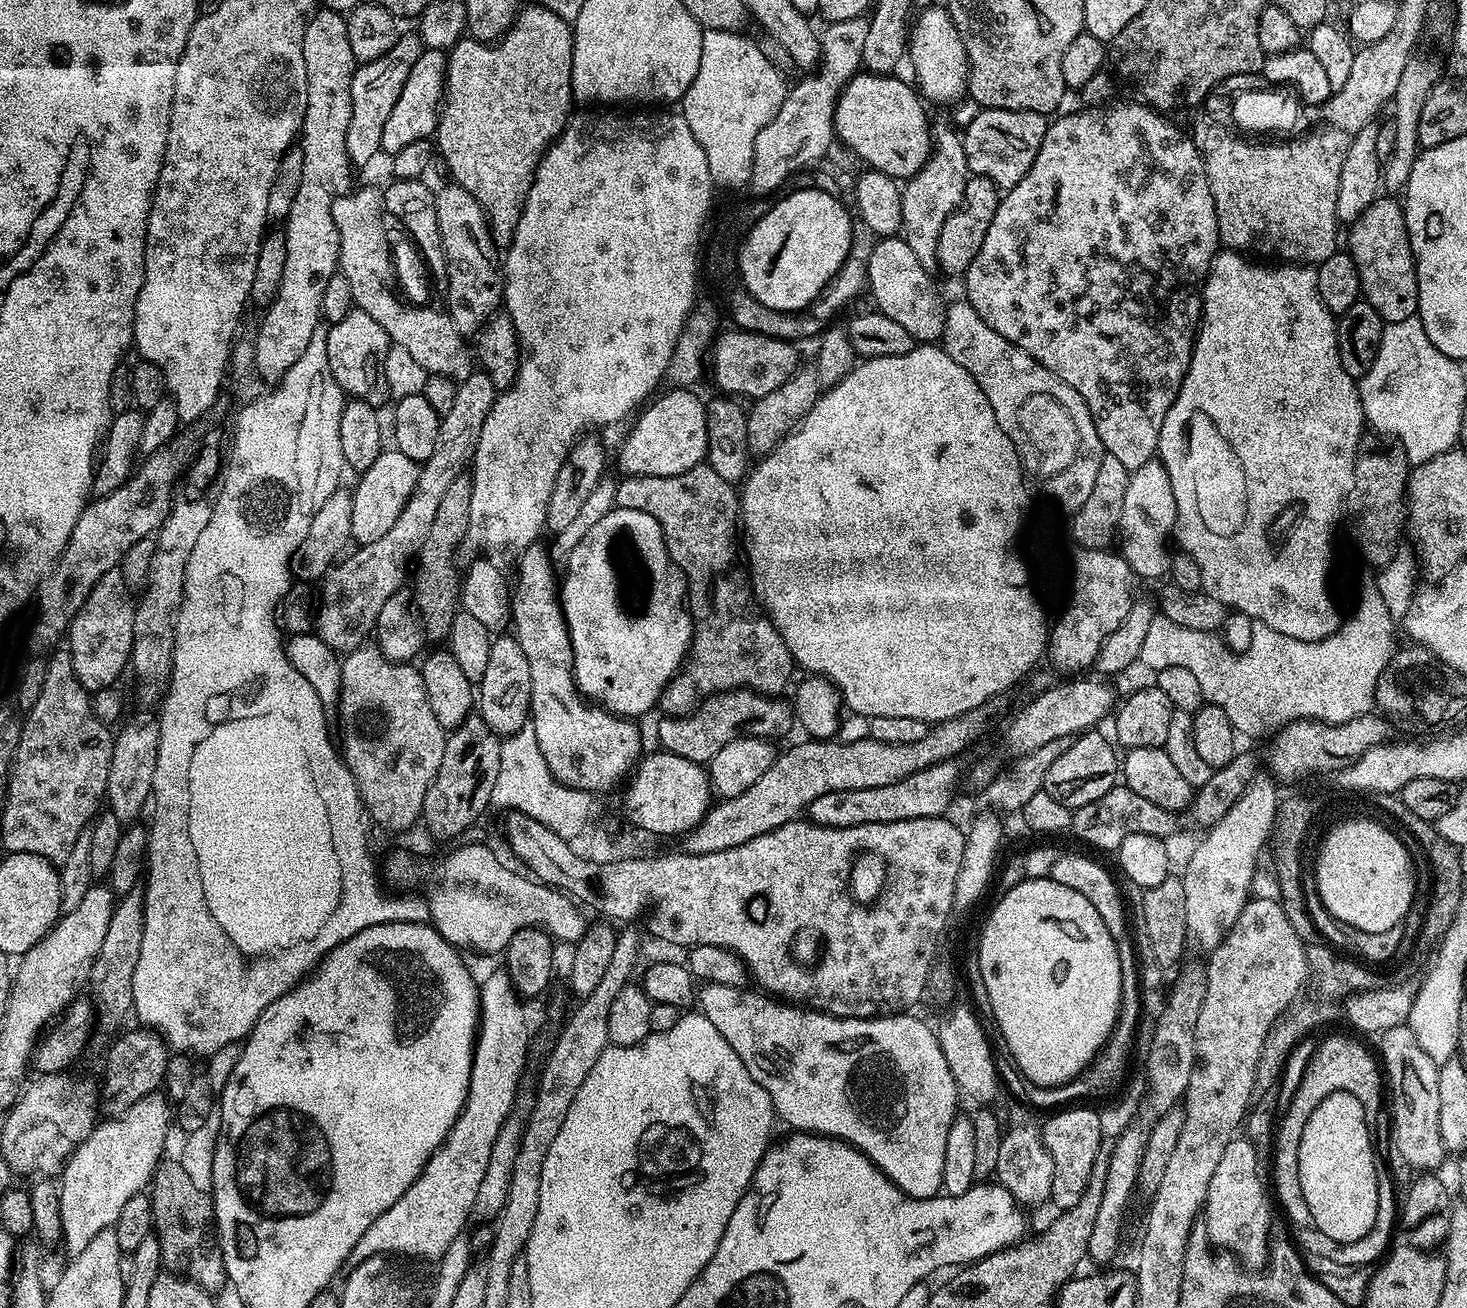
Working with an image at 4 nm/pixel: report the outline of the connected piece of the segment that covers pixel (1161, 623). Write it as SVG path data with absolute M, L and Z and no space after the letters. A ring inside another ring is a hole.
M1371 575L1364 576L1360 580L1360 593L1356 596L1356 609L1352 612L1352 617L1345 619L1341 623L1340 628L1334 634L1330 634L1324 640L1299 640L1298 638L1290 638L1286 634L1278 634L1278 630L1274 630L1274 626L1266 626L1259 622L1253 623L1252 637L1248 640L1248 649L1241 656L1235 656L1226 645L1219 639L1221 638L1215 632L1203 632L1202 630L1190 630L1186 626L1178 626L1178 622L1170 622L1170 618L1156 614L1153 615L1150 622L1150 628L1146 630L1146 642L1142 642L1142 650L1140 651L1139 663L1145 664L1151 670L1159 670L1166 666L1182 666L1186 670L1190 670L1194 674L1194 678L1198 682L1198 686L1202 689L1205 701L1214 706L1218 706L1218 710L1226 713L1226 718L1230 718L1233 728L1237 733L1248 736L1256 736L1259 732L1264 732L1267 728L1275 729L1277 726L1283 726L1289 720L1321 720L1324 724L1341 724L1348 722L1359 716L1371 713L1376 703L1376 687L1378 686L1378 678L1382 678L1382 670L1386 670L1386 666L1392 660L1393 652L1397 651L1396 644L1396 628L1398 632L1397 621L1392 616L1390 610L1386 608L1386 603L1381 594L1376 589L1375 579Z

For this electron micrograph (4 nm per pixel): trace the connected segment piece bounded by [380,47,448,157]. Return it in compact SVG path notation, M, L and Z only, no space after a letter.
M425 47L418 62L414 62L410 74L406 77L406 86L402 86L402 94L398 94L398 103L394 105L394 110L382 129L381 153L391 157L398 154L398 150L410 146L410 142L429 139L435 133L436 123L440 121L447 65L448 58L443 51Z

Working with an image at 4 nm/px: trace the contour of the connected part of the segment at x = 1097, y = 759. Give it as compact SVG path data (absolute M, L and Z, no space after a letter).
M1089 730L1077 735L1070 750L1066 750L1066 754L1060 755L1054 761L1054 766L1050 766L1046 773L1044 792L1050 794L1050 798L1054 798L1055 801L1062 802L1062 806L1075 810L1087 804L1095 804L1102 798L1102 794L1117 787L1122 764L1113 741L1109 737L1108 740L1100 730Z

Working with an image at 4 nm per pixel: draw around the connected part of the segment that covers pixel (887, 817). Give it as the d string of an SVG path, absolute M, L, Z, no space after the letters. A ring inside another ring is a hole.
M943 760L932 768L918 770L902 782L890 786L874 786L870 790L842 790L834 794L822 794L810 802L806 816L814 824L823 828L849 828L878 822L902 822L910 818L930 818L944 816L952 804L952 795L956 792L956 783L960 780L960 768L956 760Z

